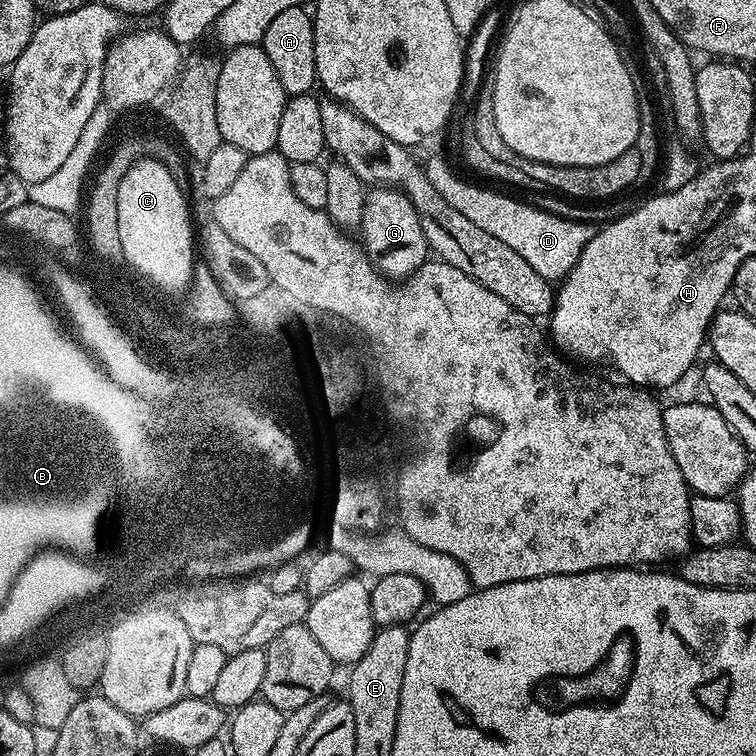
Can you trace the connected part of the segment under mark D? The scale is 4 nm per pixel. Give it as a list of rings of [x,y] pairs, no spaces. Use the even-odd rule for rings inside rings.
[[[497,190],[492,195],[492,200],[486,198],[484,202],[484,224],[488,226],[488,218],[492,216],[494,238],[498,238],[505,246],[510,246],[510,250],[522,254],[522,258],[526,258],[526,262],[530,262],[530,266],[534,266],[534,270],[538,270],[538,274],[542,274],[542,278],[550,282],[563,281],[578,262],[582,250],[586,250],[594,231],[593,225],[583,224],[580,220],[567,220],[566,217],[555,216],[544,208],[523,204],[522,201],[507,196],[503,190]]]

